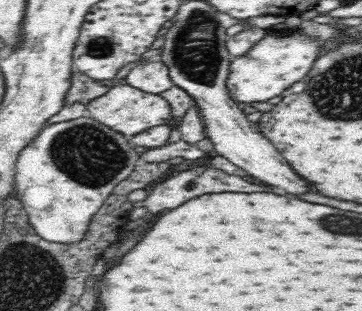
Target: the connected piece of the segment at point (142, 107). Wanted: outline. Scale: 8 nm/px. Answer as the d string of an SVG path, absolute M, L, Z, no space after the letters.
M116 82L106 95L91 101L86 108L97 122L110 126L113 130L117 130L127 137L135 136L143 130L169 124L174 117L171 112L171 105L162 95L143 92L143 90L130 84L120 85Z

